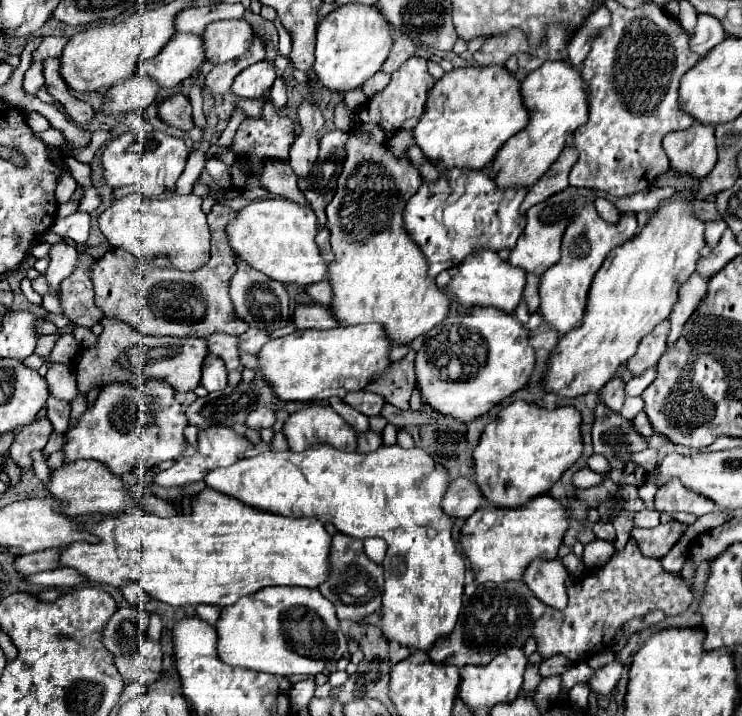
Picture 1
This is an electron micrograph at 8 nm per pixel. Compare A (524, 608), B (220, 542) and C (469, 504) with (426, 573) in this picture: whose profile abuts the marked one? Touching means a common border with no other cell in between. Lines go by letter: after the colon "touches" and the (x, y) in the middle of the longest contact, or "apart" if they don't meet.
A: touches (452, 628)
B: touches (263, 509)
C: touches (442, 502)

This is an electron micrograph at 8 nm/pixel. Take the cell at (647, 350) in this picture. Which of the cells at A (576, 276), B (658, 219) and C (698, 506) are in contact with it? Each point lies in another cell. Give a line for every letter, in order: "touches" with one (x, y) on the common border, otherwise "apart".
A: apart
B: touches (644, 336)
C: apart

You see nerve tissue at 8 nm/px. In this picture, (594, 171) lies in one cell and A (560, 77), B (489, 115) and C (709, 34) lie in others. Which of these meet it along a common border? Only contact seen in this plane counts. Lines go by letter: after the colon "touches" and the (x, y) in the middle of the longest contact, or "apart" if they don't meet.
A: touches (586, 103)
B: apart
C: touches (692, 48)

